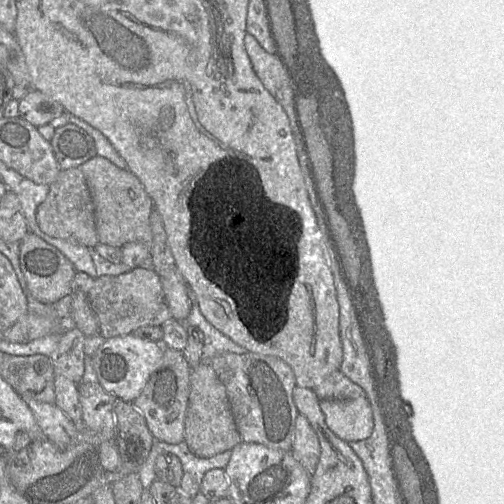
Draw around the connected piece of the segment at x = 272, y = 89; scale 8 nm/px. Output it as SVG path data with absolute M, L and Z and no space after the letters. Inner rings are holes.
M249 33L244 36L244 46L256 76L264 88L274 97L285 111L295 139L298 159L302 157L298 127L295 116L293 87L286 68L275 54L266 52Z

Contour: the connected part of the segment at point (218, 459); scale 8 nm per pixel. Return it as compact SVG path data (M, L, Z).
M156 440L155 443L159 447L155 458L161 453L172 453L176 455L182 464L184 473L189 473L198 485L200 485L207 471L216 468L224 470L232 453L232 450L227 450L213 457L200 458L189 450L185 441L179 444L168 444Z

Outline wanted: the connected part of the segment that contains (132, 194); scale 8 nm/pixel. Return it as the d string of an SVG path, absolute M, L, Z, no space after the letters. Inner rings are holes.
M99 155L89 159L78 168L85 177L92 197L99 242L118 248L129 242L139 242L151 248L153 234L150 214L154 204L139 179L129 170L121 169Z

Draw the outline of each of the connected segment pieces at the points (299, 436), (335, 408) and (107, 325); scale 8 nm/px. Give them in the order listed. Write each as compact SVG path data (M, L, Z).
M302 414L296 417L292 453L312 475L320 457L320 445L315 431Z
M366 397L350 400L320 400L328 428L346 442L367 439L373 431L373 414Z
M134 268L118 276L99 276L87 293L99 320L99 334L104 339L132 334L143 326L163 326L172 315L165 301L159 275L151 269Z

